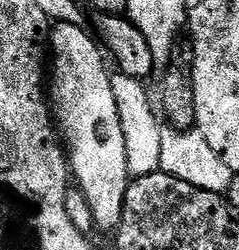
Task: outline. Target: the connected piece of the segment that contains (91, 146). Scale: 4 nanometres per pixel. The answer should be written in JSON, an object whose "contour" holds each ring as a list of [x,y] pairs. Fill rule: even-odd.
{"contour":[[[59,21],[52,26],[48,34],[47,41],[51,46],[52,56],[53,53],[57,56],[51,61],[51,112],[67,150],[69,167],[75,178],[76,188],[81,189],[85,198],[91,203],[97,229],[113,231],[121,221],[123,203],[131,180],[127,163],[127,139],[123,135],[119,103],[113,90],[114,74],[109,73],[108,67],[105,66],[106,54],[98,38],[90,30],[89,34],[87,30],[88,28],[79,25]]]}

